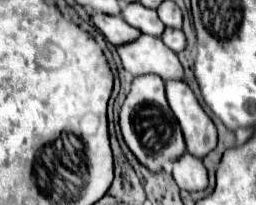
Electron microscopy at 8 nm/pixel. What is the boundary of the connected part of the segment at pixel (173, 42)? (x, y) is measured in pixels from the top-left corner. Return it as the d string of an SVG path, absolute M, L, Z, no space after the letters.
M165 29L165 33L161 35L161 39L163 39L163 43L169 47L169 49L173 49L175 53L179 53L179 51L183 51L185 49L185 45L187 45L187 41L185 41L185 33L181 31L181 29Z

